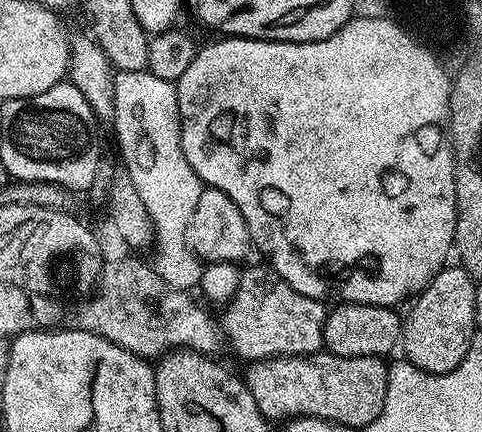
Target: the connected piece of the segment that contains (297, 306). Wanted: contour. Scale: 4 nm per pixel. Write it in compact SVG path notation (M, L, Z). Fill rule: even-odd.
M260 264L242 272L239 291L223 311L224 336L225 333L229 336L239 356L250 357L253 363L271 357L305 357L309 353L322 352L326 306L307 295L299 295L299 291L268 264Z

